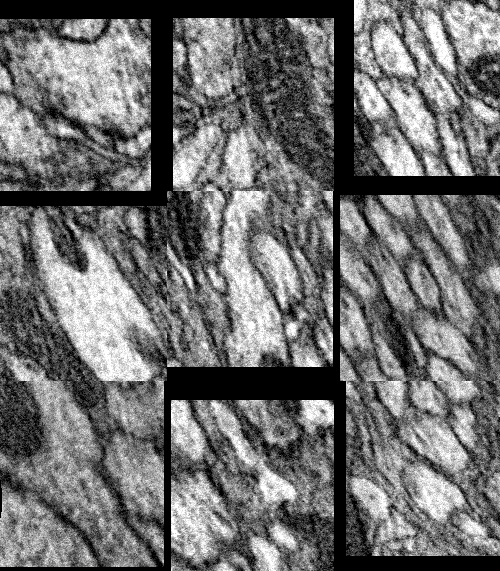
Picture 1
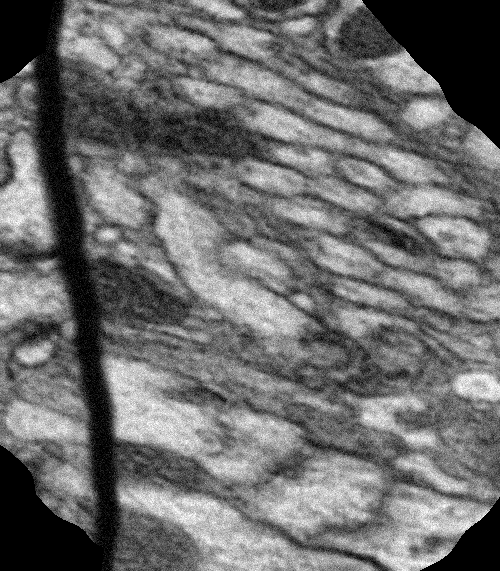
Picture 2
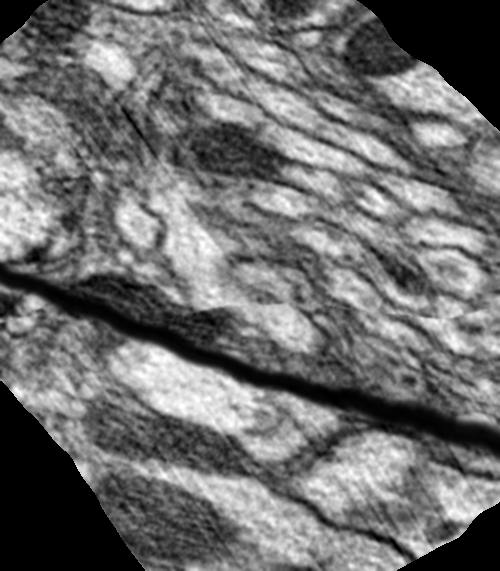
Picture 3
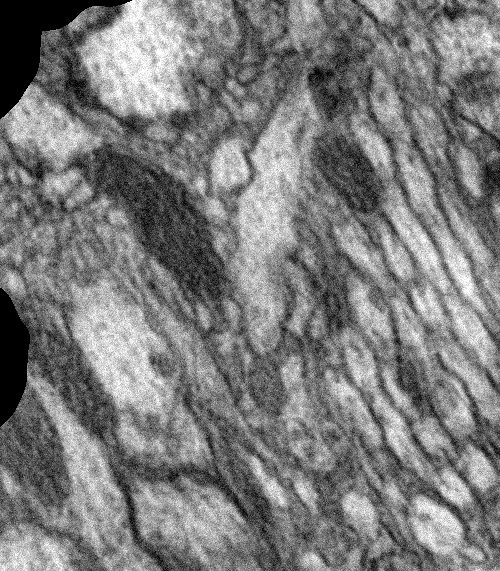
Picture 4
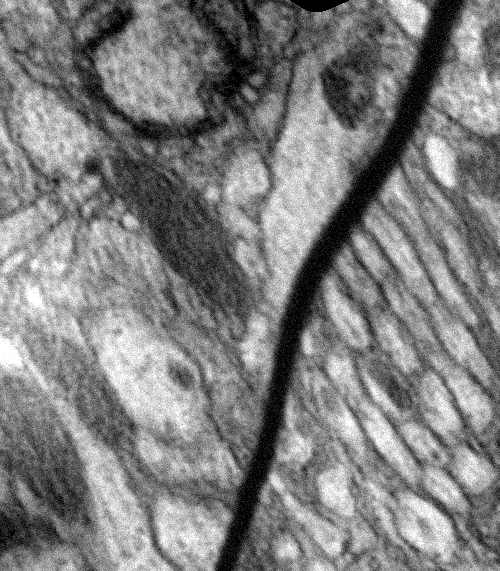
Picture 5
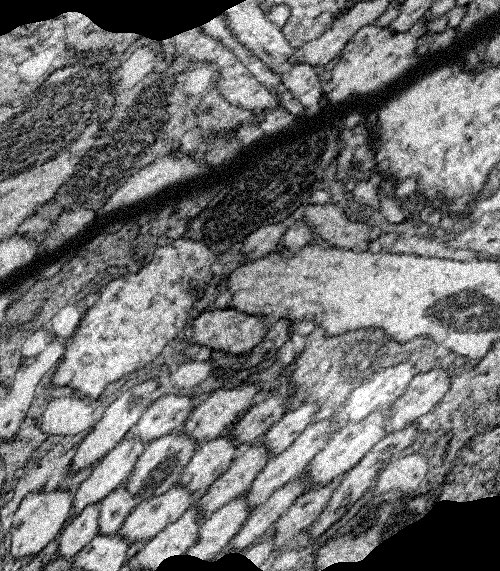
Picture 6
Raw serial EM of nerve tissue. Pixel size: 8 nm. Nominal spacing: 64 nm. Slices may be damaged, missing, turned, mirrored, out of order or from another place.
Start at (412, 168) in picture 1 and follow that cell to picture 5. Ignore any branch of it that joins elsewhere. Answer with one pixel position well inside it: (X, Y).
(397, 245)

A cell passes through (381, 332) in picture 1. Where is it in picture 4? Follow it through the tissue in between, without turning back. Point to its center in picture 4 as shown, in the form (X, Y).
(402, 377)

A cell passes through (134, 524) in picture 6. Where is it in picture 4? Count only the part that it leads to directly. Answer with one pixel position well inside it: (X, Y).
(457, 414)

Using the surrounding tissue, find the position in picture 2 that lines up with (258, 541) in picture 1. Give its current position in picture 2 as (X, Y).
(401, 461)

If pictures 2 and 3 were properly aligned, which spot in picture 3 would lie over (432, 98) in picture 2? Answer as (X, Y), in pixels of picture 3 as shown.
(432, 121)

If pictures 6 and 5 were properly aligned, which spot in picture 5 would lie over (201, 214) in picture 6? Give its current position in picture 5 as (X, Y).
(217, 316)

